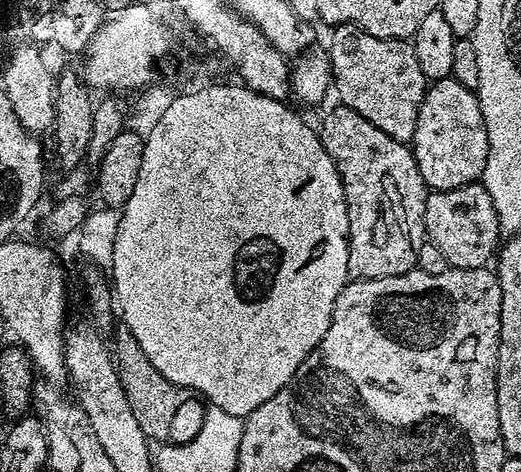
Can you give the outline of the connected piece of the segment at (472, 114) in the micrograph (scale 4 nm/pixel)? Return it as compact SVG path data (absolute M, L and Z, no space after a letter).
M452 77L432 82L419 107L419 119L411 142L419 175L430 190L454 189L474 184L484 174L489 140L477 94Z

